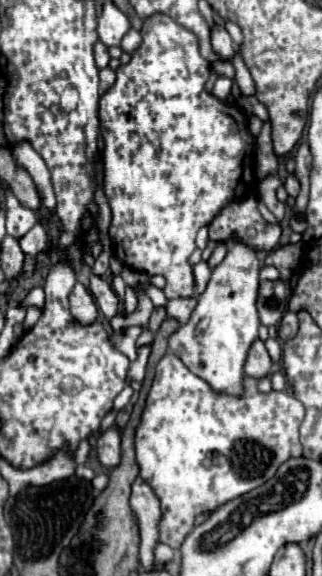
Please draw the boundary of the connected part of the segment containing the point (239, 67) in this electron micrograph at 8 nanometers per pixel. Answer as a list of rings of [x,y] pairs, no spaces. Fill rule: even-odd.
[[[236,52],[236,60],[232,60],[232,66],[236,68],[236,82],[242,90],[242,94],[244,96],[254,96],[256,94],[256,84],[254,84],[252,76],[250,76],[250,72],[248,72],[248,68],[246,68],[246,64],[244,64],[244,60],[238,52]]]

